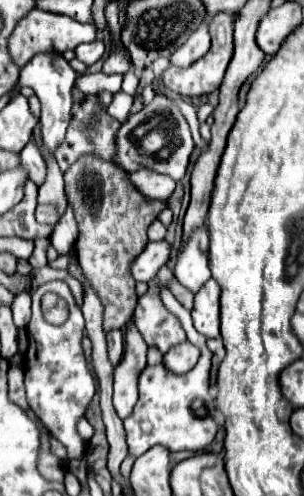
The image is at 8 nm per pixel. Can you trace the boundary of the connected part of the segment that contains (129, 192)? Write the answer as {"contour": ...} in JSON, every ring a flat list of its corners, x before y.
{"contour":[[88,156,86,158,78,158,78,162,74,162,74,166,70,166,70,170,66,170,64,174,64,182,66,182,66,196,68,202,72,204,72,210,78,218,78,238,76,238,76,256,78,256,78,264,86,274,86,280,90,282,90,286,94,286,98,298,102,298,102,306,104,306,104,332,110,330,122,330,134,314,136,308,136,282,132,278,130,272,130,264,134,262,134,258,144,250,144,246,148,244,148,236,146,230,148,226,158,218,158,214,168,206,166,200,150,200,146,196,142,196,136,186,128,180,128,172,122,170,120,166,114,166,114,162,110,160,102,160,102,158,94,158]]}

